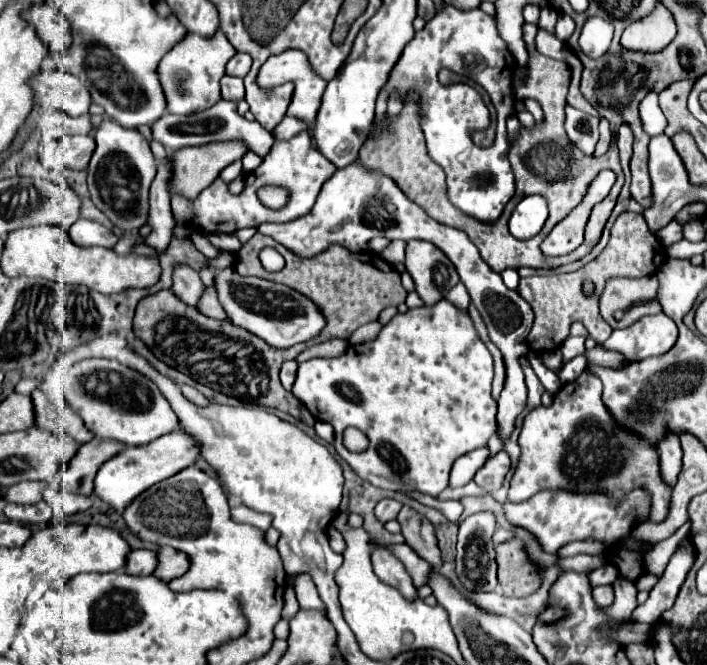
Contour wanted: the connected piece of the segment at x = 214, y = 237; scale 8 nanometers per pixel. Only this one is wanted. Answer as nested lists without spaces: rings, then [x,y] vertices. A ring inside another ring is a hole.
[[[205,232],[203,234],[215,248],[219,250],[229,250],[229,252],[237,252],[241,248],[241,242],[237,240],[235,234],[223,234],[223,232]]]

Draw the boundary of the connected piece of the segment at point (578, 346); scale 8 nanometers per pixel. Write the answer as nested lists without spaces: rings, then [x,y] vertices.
[[[567,338],[563,344],[563,364],[585,352],[585,338]]]

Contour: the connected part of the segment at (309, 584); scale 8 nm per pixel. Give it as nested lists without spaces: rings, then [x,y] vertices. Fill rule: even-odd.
[[[306,573],[297,574],[297,576],[289,576],[289,582],[295,586],[295,594],[297,594],[297,602],[303,610],[325,610],[325,604],[319,600],[317,588],[311,580],[311,576]]]

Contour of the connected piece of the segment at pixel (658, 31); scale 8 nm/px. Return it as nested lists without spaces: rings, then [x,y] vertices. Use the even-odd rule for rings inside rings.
[[[659,6],[653,14],[627,26],[621,36],[621,44],[635,52],[661,52],[675,36],[675,22],[669,12]]]

